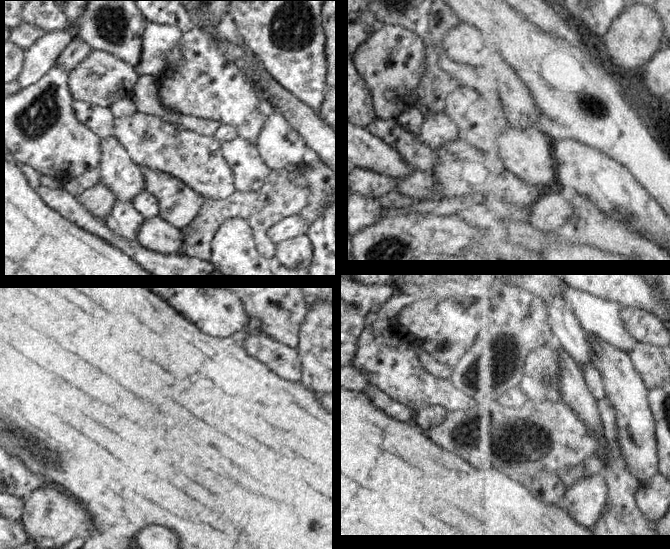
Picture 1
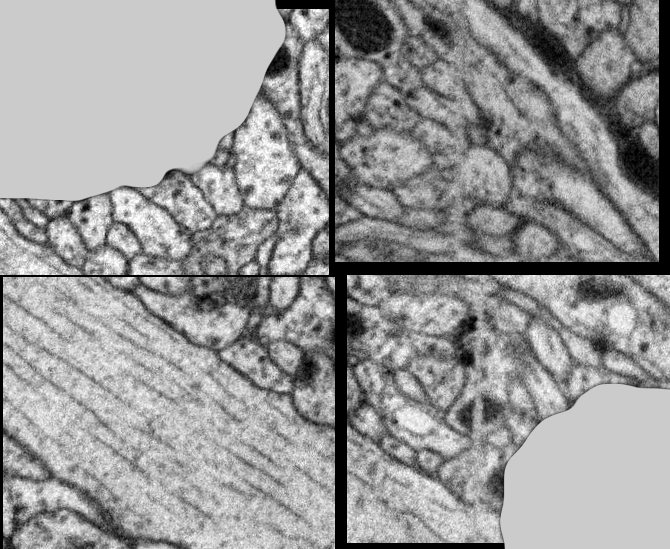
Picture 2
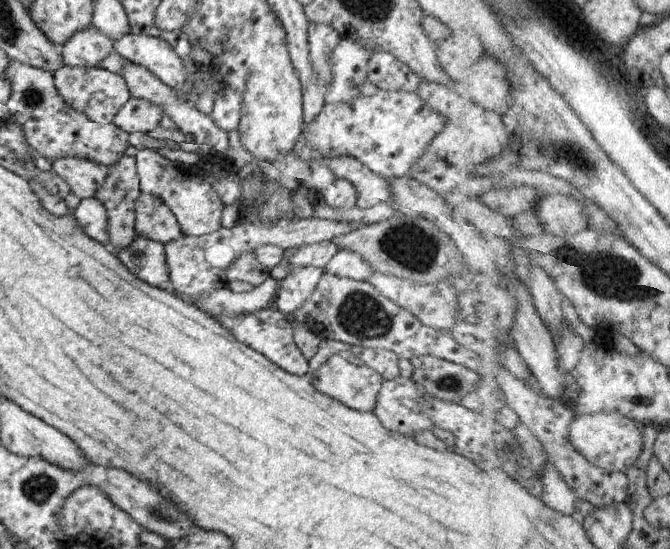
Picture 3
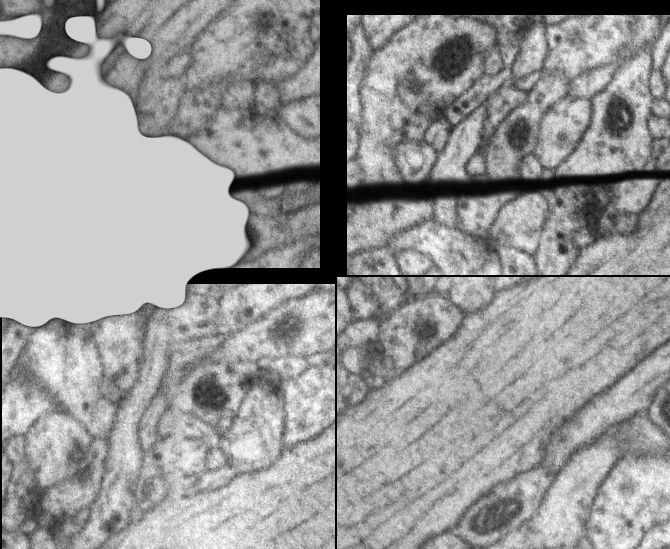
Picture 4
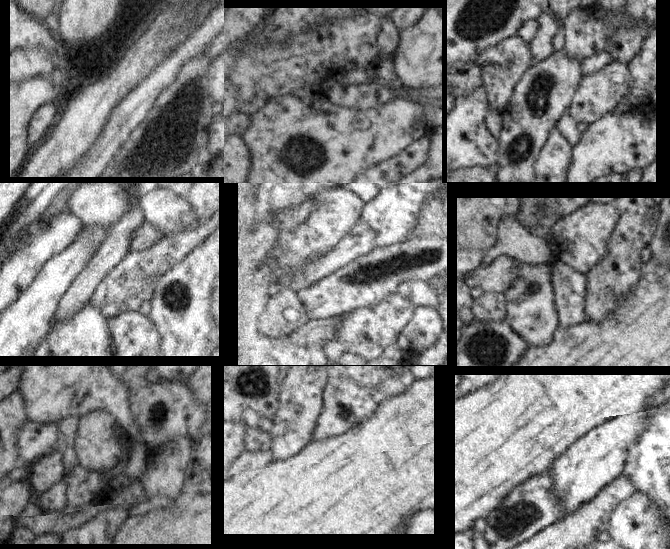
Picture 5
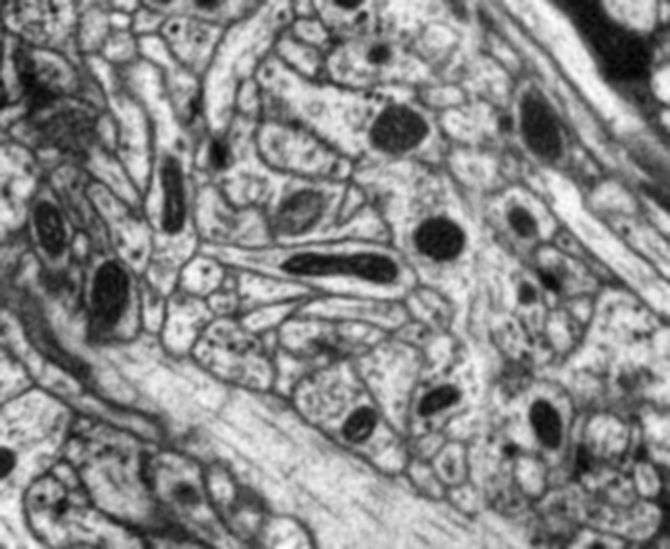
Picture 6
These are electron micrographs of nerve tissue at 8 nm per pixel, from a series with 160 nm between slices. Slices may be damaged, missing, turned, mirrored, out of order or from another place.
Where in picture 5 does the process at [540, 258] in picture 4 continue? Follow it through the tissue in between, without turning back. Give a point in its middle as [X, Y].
[638, 214]

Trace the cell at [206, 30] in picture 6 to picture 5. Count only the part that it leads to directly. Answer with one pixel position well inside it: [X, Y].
[501, 66]

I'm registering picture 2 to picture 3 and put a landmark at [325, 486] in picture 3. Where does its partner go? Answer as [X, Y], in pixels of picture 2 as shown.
[301, 513]

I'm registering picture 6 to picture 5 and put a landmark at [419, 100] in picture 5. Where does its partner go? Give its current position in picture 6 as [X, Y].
[283, 82]

